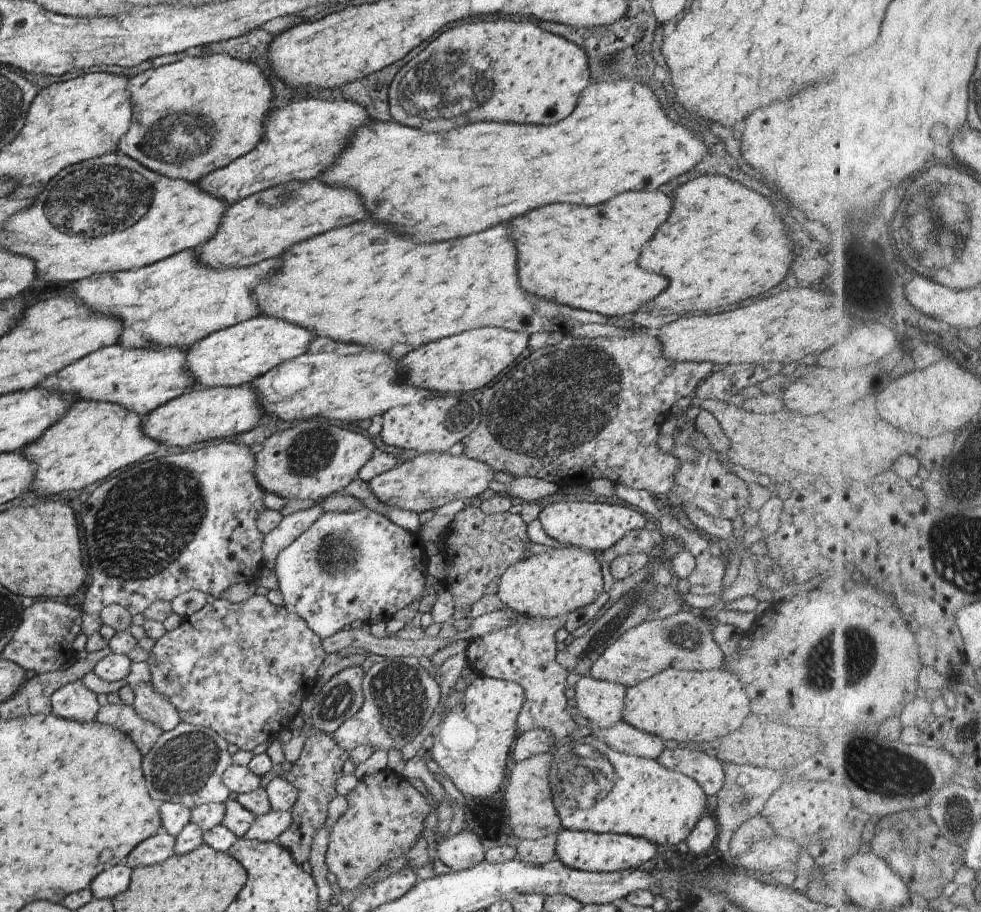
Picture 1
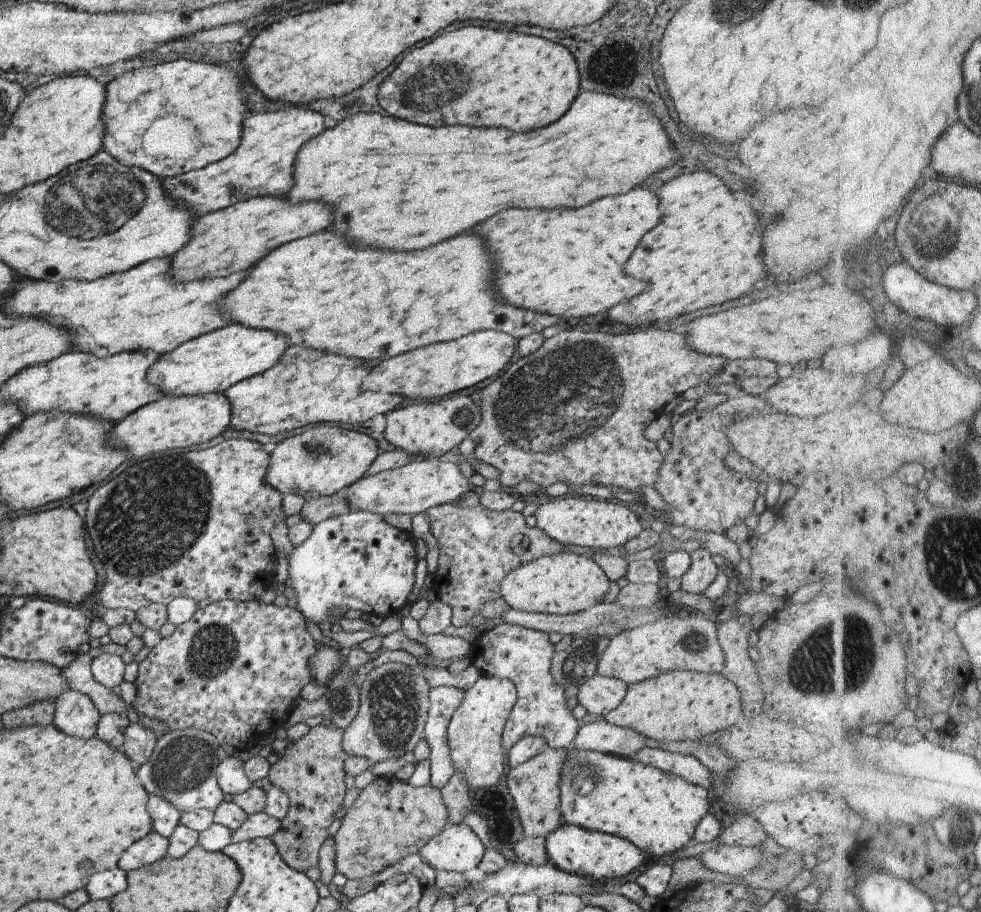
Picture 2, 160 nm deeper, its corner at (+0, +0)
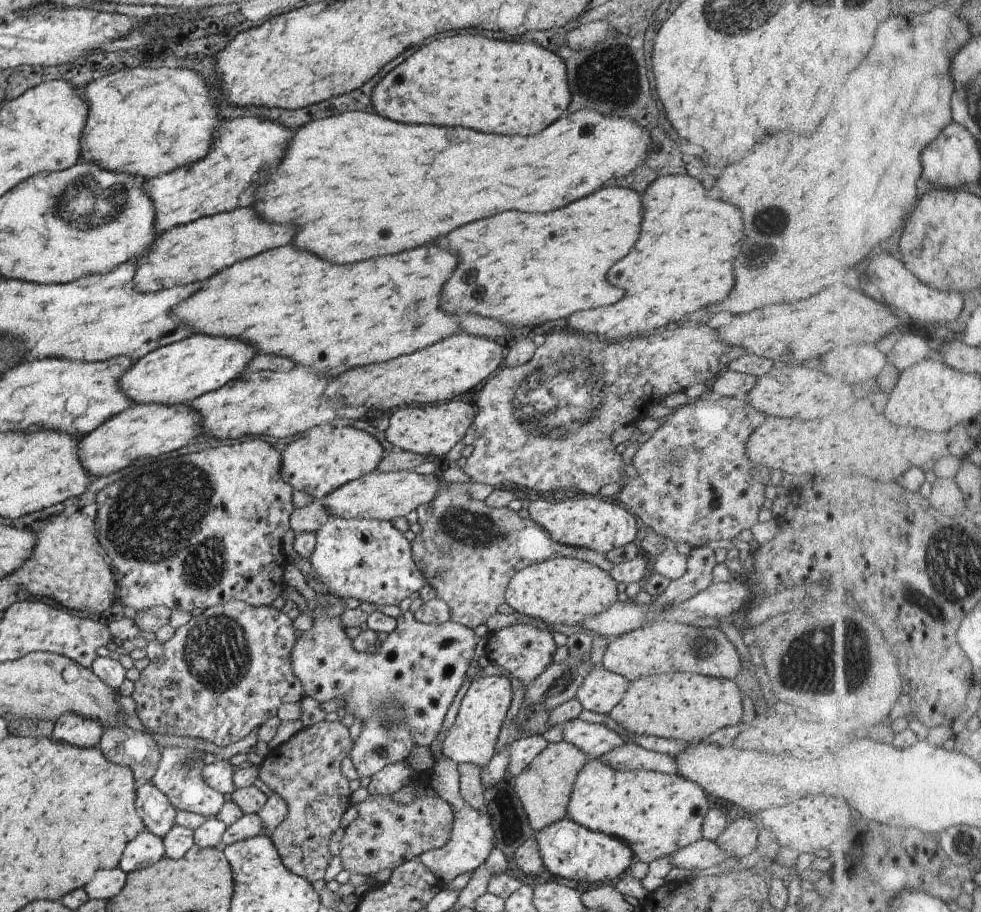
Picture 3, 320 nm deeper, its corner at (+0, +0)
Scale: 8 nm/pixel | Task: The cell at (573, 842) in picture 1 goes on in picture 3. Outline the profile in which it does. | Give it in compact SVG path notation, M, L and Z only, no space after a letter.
M567 818L559 819L533 834L542 866L554 879L568 884L582 882L613 882L628 870L634 858L630 848L619 838L592 831Z

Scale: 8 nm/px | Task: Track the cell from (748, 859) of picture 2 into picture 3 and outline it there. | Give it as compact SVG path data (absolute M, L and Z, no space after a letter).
M703 838L676 850L667 857L672 867L687 870L711 868L724 859L730 858L713 841Z

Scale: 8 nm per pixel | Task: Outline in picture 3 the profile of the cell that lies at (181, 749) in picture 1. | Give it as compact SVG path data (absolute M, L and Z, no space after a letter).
M159 747L160 759L154 776L149 780L169 799L171 806L176 811L191 811L203 817L214 817L223 804L223 795L207 786L201 778L201 754L197 749L182 747Z

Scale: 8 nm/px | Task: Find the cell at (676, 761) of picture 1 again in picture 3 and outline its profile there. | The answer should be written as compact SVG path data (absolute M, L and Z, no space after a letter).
M624 742L598 756L597 760L616 771L659 771L677 773L673 758L663 753L645 750L635 743Z

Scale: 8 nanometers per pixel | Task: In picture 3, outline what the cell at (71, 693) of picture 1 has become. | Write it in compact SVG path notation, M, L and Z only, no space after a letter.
M65 713L54 722L50 736L71 746L93 749L102 734L103 728L98 722L73 713Z

